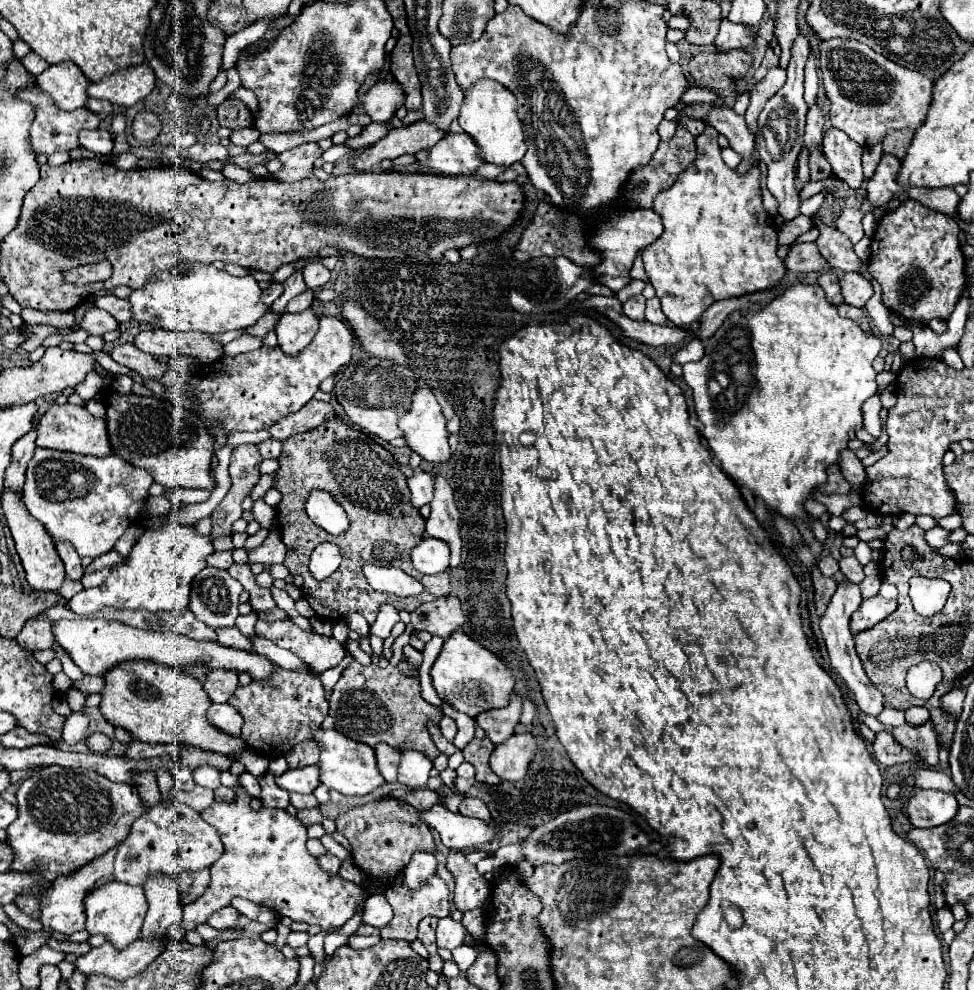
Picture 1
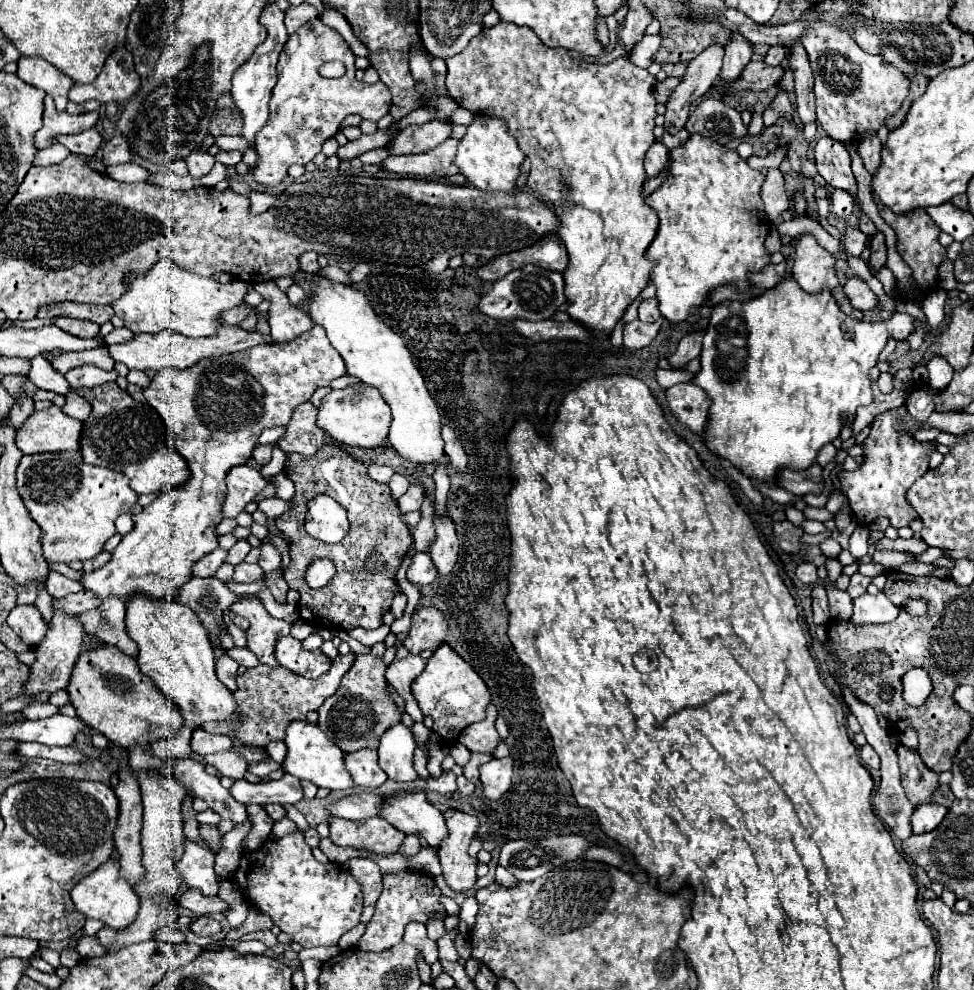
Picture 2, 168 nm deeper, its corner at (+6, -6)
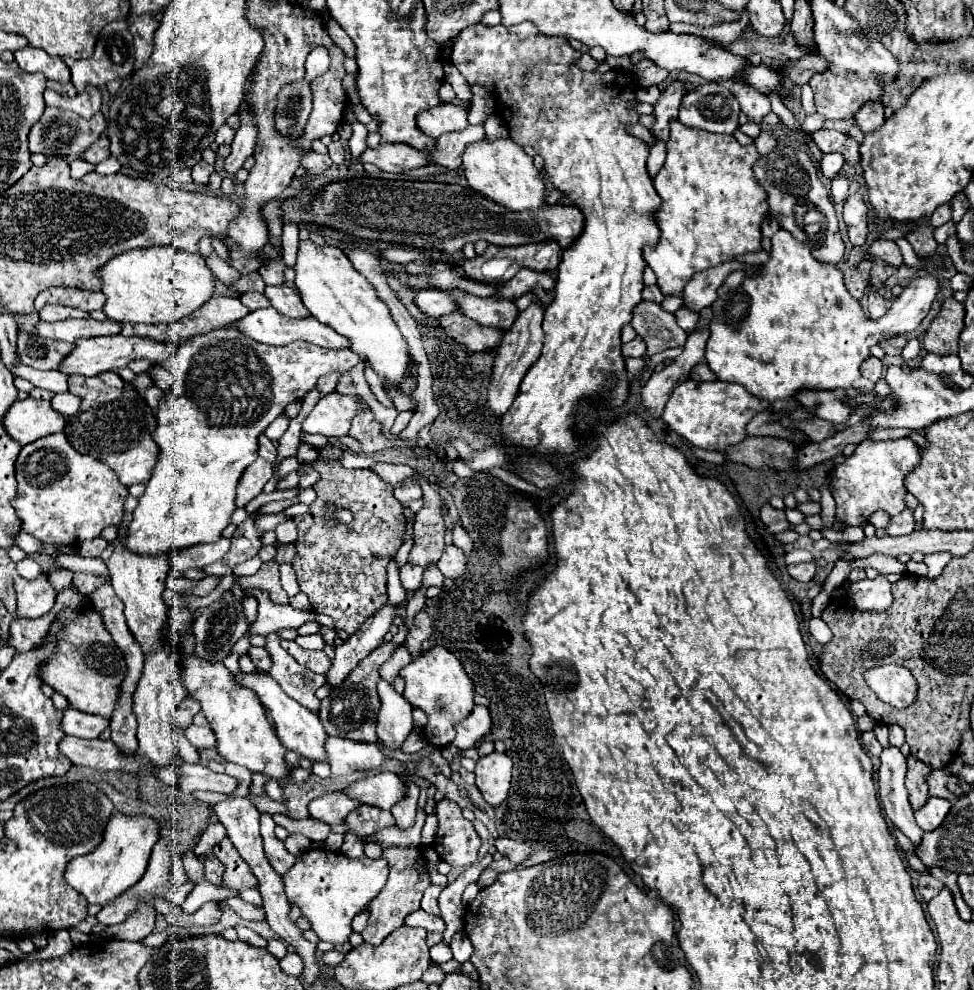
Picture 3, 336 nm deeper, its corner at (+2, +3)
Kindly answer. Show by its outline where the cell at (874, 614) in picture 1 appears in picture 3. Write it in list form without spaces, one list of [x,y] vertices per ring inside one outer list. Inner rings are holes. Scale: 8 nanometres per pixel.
[[[878,575],[876,579],[864,579],[858,583],[852,583],[850,597],[854,599],[856,607],[862,611],[868,609],[888,609],[892,601],[892,585],[886,579],[886,575]]]

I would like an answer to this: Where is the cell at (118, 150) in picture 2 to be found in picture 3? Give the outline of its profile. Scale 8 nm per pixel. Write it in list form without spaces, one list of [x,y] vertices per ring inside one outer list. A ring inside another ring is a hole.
[[[102,135],[98,141],[94,141],[94,145],[90,145],[90,147],[80,155],[80,159],[84,159],[86,163],[96,165],[96,163],[100,163],[100,161],[104,161],[104,159],[110,157],[108,147],[110,147],[110,141],[106,141],[106,135]]]

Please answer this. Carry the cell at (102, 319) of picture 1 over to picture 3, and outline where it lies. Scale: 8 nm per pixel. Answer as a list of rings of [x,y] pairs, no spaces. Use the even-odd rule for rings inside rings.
[[[46,305],[38,311],[40,321],[62,321],[68,317],[88,317],[88,313],[80,311],[80,309],[70,309],[70,307],[62,307],[62,305]]]

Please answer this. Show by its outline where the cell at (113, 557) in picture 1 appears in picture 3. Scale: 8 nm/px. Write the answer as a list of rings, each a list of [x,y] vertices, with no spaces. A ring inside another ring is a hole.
[[[96,537],[96,539],[84,541],[80,545],[80,555],[84,555],[84,557],[98,557],[106,547],[108,547],[108,541],[102,539],[102,537]]]

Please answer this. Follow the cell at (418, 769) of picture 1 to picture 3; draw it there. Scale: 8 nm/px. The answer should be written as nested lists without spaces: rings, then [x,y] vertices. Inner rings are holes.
[[[378,681],[380,711],[376,717],[378,739],[392,749],[400,749],[404,739],[412,731],[412,707],[408,701],[394,689],[392,683]]]

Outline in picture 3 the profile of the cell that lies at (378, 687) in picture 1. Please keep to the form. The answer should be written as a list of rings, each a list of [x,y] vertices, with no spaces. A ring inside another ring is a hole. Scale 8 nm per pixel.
[[[384,643],[374,653],[370,653],[366,659],[362,659],[342,681],[342,685],[334,687],[330,695],[322,701],[320,707],[320,721],[328,735],[344,737],[352,741],[364,741],[364,743],[376,743],[376,729],[374,729],[374,717],[378,713],[378,693],[376,693],[376,681],[380,679],[378,667],[394,653],[396,645]]]

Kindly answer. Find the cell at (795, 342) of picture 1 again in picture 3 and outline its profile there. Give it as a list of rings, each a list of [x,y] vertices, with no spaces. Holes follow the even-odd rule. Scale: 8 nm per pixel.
[[[784,229],[770,241],[770,259],[754,275],[744,275],[744,269],[732,271],[718,289],[706,345],[706,361],[720,381],[740,383],[770,403],[794,397],[802,387],[852,387],[862,361],[870,357],[870,347],[888,335],[914,331],[938,295],[938,277],[920,275],[904,287],[882,319],[870,321],[848,293],[836,265],[816,261],[810,247]]]

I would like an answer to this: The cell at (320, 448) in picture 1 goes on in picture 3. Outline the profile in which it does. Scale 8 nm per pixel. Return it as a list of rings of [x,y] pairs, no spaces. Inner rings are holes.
[[[334,445],[324,447],[322,453],[334,461],[314,465],[320,473],[320,481],[314,485],[318,497],[310,505],[308,515],[294,517],[298,541],[294,543],[296,557],[292,559],[292,567],[314,611],[332,617],[336,631],[342,629],[352,635],[374,609],[380,609],[388,601],[386,565],[404,541],[406,519],[402,505],[394,501],[390,483],[370,469],[344,469],[336,461],[342,451]],[[336,507],[352,511],[354,519],[350,523],[338,523],[332,517],[332,509]]]

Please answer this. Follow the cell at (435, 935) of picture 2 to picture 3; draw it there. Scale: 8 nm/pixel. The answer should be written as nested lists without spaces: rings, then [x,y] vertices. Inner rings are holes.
[[[430,885],[426,891],[424,891],[424,897],[422,897],[422,909],[426,913],[436,913],[440,915],[440,909],[438,909],[438,895],[444,887],[440,885]]]

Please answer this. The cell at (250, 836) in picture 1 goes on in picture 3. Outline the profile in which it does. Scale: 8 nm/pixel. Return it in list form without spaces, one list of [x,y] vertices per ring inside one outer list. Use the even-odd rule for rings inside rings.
[[[310,849],[296,859],[296,865],[282,877],[286,895],[302,909],[302,915],[312,923],[314,933],[322,941],[346,943],[352,935],[352,919],[368,907],[376,893],[386,885],[388,861],[384,857],[350,859],[340,851]]]

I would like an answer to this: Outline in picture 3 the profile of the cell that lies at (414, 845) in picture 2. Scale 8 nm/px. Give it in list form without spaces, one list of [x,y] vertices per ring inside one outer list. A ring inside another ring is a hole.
[[[404,775],[404,785],[406,785],[406,797],[402,797],[402,801],[398,801],[390,813],[394,815],[396,819],[396,825],[406,829],[414,823],[414,817],[416,817],[416,807],[418,807],[418,785],[414,785],[414,781],[410,781],[406,775]]]

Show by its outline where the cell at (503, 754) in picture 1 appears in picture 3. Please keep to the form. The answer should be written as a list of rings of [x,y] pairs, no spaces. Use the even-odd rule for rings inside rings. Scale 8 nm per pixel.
[[[490,753],[478,759],[476,769],[476,787],[490,805],[498,805],[506,799],[512,779],[512,761],[506,753]]]

